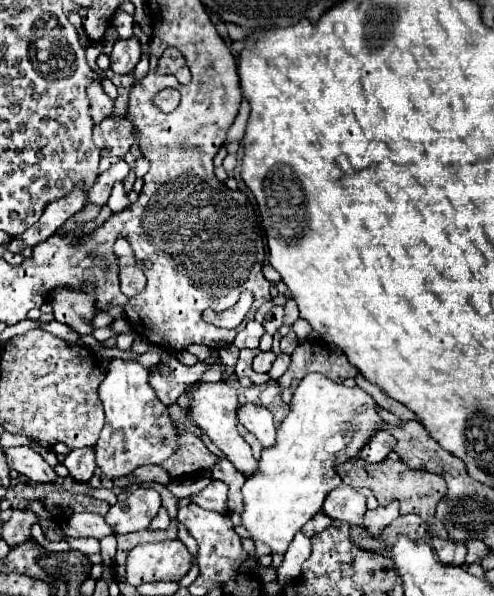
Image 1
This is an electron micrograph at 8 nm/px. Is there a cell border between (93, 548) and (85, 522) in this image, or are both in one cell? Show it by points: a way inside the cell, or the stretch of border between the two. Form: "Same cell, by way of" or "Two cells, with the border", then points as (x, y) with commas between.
Two cells, with the border (66, 535), (69, 538), (95, 538), (98, 541), (100, 541)

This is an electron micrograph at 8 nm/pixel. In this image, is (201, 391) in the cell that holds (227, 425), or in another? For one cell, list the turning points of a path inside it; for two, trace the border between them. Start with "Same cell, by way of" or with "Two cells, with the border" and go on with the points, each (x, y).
Same cell, by way of (219, 409)

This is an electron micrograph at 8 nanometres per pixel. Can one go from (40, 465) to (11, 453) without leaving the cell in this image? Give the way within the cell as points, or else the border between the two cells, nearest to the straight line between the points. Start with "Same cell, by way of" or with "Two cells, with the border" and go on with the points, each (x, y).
Same cell, by way of (19, 459)

